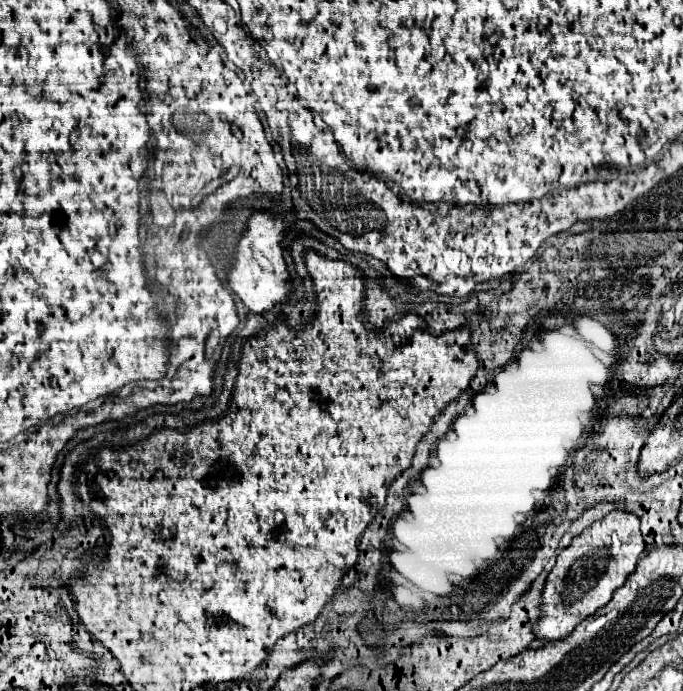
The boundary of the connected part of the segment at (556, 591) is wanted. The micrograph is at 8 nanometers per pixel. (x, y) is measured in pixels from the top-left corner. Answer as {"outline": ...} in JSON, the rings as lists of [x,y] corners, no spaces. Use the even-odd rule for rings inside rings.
{"outline":[[[611,511],[607,517],[595,521],[579,537],[575,537],[571,545],[557,555],[557,563],[547,577],[541,617],[535,625],[537,639],[559,641],[559,637],[567,637],[567,633],[571,633],[579,621],[607,605],[613,591],[619,589],[635,571],[643,549],[645,541],[639,529],[639,519],[623,511]]]}

